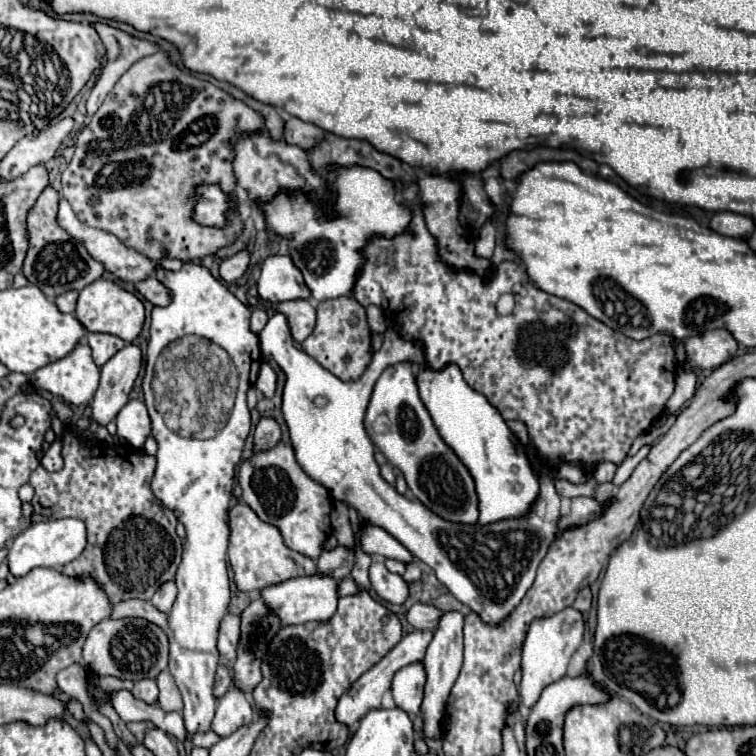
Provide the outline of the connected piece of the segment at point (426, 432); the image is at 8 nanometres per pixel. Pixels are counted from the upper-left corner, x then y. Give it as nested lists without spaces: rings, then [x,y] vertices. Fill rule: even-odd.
[[[397,363],[387,367],[373,387],[373,395],[365,413],[365,429],[373,445],[397,467],[413,495],[429,505],[433,513],[457,523],[475,523],[479,517],[479,503],[473,479],[453,449],[439,437],[429,411],[419,399],[415,377],[409,363]],[[379,415],[389,417],[387,433],[375,433],[373,423]]]

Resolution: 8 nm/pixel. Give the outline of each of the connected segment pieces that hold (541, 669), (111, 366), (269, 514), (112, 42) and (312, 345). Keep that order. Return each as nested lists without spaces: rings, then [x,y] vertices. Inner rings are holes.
[[[573,607],[563,609],[561,613],[557,613],[557,615],[549,617],[549,619],[533,621],[533,625],[531,625],[531,629],[527,633],[527,639],[523,643],[523,661],[521,661],[523,681],[521,681],[521,687],[519,687],[521,703],[527,709],[531,709],[539,701],[539,695],[547,685],[551,685],[551,683],[565,677],[569,659],[583,641],[583,629],[585,629],[583,617]]]
[[[125,345],[115,357],[101,367],[101,383],[91,399],[93,419],[99,425],[107,425],[115,419],[121,407],[127,403],[127,395],[141,369],[141,349],[137,345]]]
[[[277,443],[265,453],[255,453],[249,463],[241,465],[239,485],[243,487],[243,501],[257,513],[257,517],[269,525],[275,525],[285,545],[305,553],[313,561],[323,551],[323,543],[331,533],[329,513],[331,497],[323,485],[317,485],[297,463],[295,451],[289,445]]]
[[[97,23],[93,25],[107,49],[107,65],[99,77],[99,81],[95,83],[93,91],[90,92],[86,108],[86,123],[91,121],[91,117],[97,107],[99,107],[107,93],[113,89],[113,85],[117,83],[117,79],[135,63],[139,61],[141,57],[147,57],[147,55],[153,55],[159,47],[151,41],[145,41],[145,39],[137,39],[137,37],[131,37],[129,33],[121,31],[121,29],[115,29],[115,27],[109,27],[109,25],[103,25],[103,23]]]
[[[339,297],[337,301],[323,301],[317,305],[317,325],[313,333],[301,343],[303,351],[311,355],[319,365],[331,371],[341,381],[353,381],[371,363],[371,331],[367,325],[365,307],[355,299]]]

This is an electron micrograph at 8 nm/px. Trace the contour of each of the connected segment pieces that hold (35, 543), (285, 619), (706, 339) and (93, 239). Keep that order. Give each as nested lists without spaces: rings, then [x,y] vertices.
[[[51,519],[51,521],[41,521],[35,525],[29,525],[19,537],[9,547],[7,561],[9,561],[9,571],[13,577],[23,577],[35,567],[63,567],[69,561],[77,559],[85,549],[85,523],[81,519]]]
[[[297,577],[283,581],[279,585],[271,585],[259,591],[259,599],[267,605],[267,609],[279,617],[281,625],[297,625],[307,621],[327,621],[337,609],[337,581],[331,577]]]
[[[713,329],[687,337],[685,347],[689,363],[699,369],[717,369],[737,353],[737,341],[727,329]]]
[[[59,197],[57,223],[59,223],[73,239],[81,241],[81,243],[85,245],[87,253],[89,253],[95,261],[99,261],[99,263],[105,267],[105,271],[109,271],[111,275],[115,275],[115,277],[121,279],[121,281],[133,281],[133,283],[137,283],[137,281],[149,277],[149,275],[157,269],[157,265],[155,265],[153,261],[149,261],[147,257],[141,257],[141,253],[137,253],[135,249],[129,249],[129,247],[121,245],[121,241],[117,241],[117,237],[113,237],[111,233],[105,233],[105,231],[101,231],[101,229],[93,229],[93,227],[89,227],[89,225],[85,225],[85,223],[77,221],[77,217],[75,217],[71,205],[65,201],[65,197]]]

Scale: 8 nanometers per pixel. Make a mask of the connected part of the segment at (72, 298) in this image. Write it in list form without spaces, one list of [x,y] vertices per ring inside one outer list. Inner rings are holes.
[[[67,291],[55,299],[55,305],[61,313],[75,313],[75,303],[77,303],[77,291]]]

